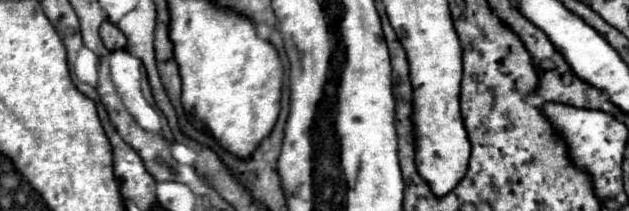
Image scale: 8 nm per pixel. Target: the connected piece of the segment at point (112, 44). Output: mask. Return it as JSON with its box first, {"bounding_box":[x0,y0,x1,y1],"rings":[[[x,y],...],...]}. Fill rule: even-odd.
{"bounding_box":[99,20,127,52],"rings":[[[105,20],[105,22],[101,24],[99,34],[101,34],[101,40],[103,40],[105,48],[111,50],[111,52],[113,52],[113,50],[121,50],[121,48],[125,48],[125,44],[127,44],[125,34],[123,34],[115,24],[111,24],[109,20]]]}

